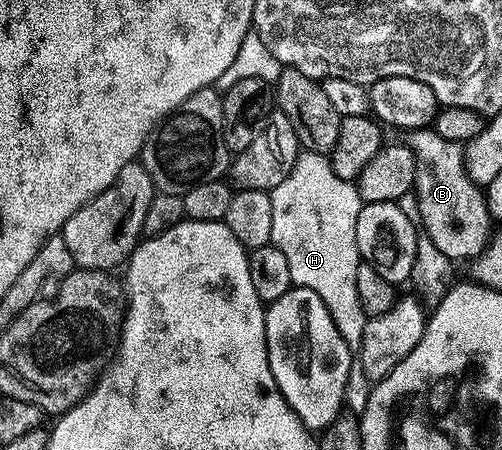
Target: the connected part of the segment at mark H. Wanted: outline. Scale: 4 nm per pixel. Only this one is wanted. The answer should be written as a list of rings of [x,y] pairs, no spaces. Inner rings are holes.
[[[303,150],[296,156],[295,165],[285,181],[271,191],[270,197],[273,206],[271,244],[285,254],[293,284],[318,293],[347,347],[354,353],[359,352],[368,320],[358,301],[357,291],[357,267],[362,262],[357,245],[357,219],[364,204],[360,192],[353,182],[334,173],[331,160],[327,156]]]

